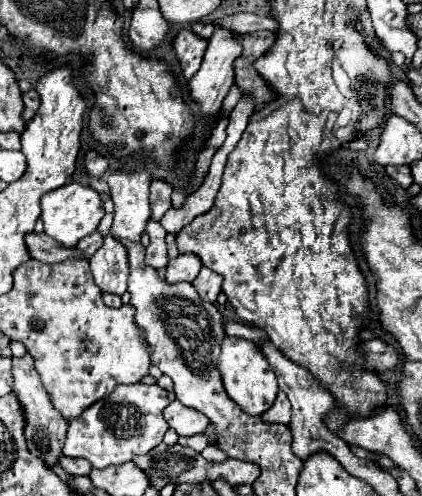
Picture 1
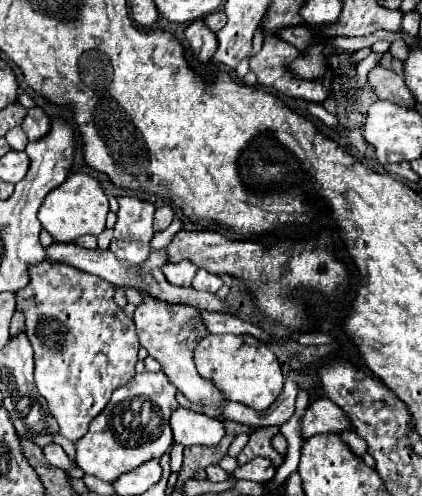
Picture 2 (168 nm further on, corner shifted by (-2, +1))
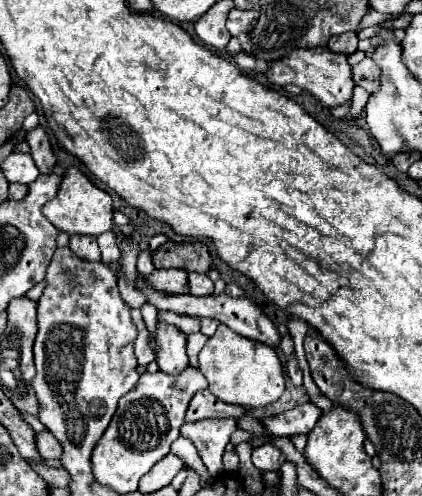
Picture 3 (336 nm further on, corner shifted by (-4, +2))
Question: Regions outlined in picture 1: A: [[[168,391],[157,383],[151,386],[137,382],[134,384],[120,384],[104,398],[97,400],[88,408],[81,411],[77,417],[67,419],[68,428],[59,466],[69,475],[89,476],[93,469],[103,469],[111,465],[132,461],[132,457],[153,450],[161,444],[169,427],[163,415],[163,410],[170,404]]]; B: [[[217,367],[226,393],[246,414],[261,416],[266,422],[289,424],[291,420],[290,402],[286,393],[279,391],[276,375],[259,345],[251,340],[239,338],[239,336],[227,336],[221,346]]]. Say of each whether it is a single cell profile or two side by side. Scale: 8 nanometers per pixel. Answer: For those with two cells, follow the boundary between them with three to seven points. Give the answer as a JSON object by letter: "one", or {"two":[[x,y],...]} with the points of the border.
{"A":{"two":[[62,455],[84,458],[93,468]]},"B":{"two":[[278,390],[272,404],[260,415]]}}

